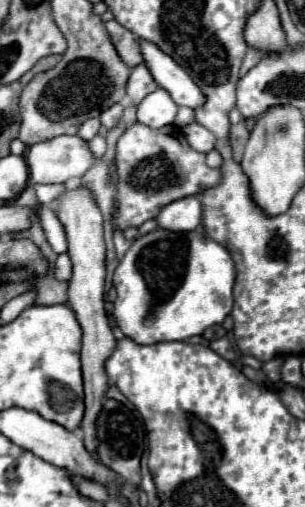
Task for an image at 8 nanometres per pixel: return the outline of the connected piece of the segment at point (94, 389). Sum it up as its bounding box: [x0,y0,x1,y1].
[53,185,115,449]

